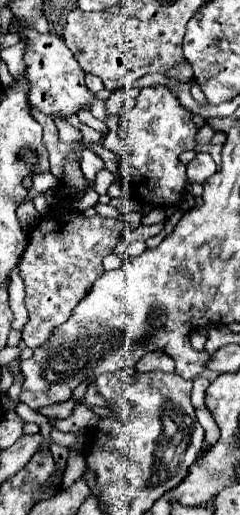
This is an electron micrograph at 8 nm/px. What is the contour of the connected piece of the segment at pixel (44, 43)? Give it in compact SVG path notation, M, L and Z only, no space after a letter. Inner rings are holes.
M21 28L19 32L25 32L25 64L27 78L31 80L29 104L47 116L59 114L61 118L69 118L83 108L91 108L95 94L85 86L85 72L77 66L77 60L73 60L73 52L67 50L63 38L41 34L35 28Z

